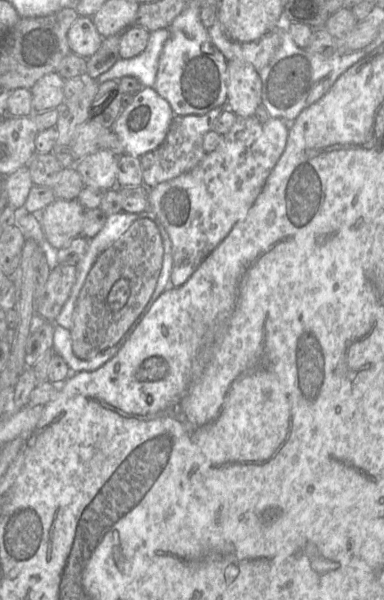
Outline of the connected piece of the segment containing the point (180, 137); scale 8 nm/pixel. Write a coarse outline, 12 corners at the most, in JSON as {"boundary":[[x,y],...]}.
{"boundary":[[223,112],[175,116],[162,144],[140,157],[153,188],[193,170]]}

